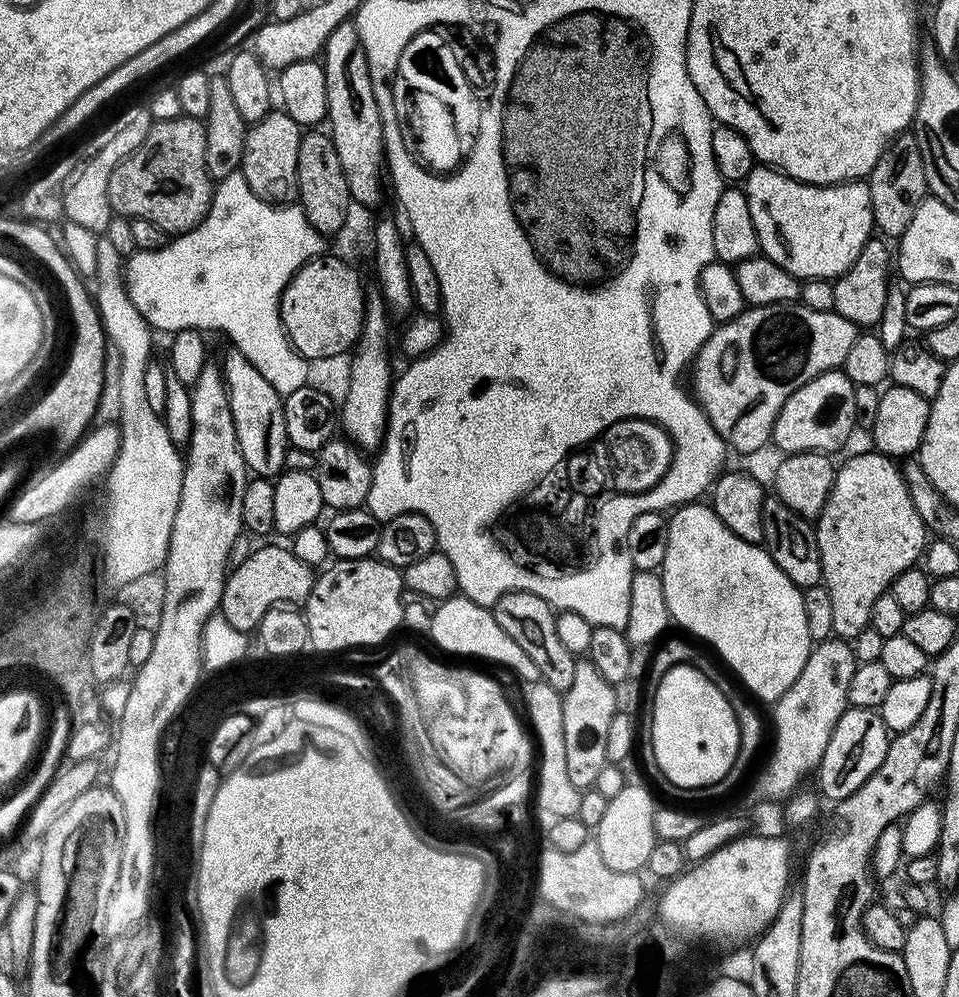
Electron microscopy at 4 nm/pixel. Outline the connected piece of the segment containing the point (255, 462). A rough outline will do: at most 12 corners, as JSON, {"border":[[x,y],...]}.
{"border":[[229,347],[224,373],[244,465],[285,471],[283,399]]}

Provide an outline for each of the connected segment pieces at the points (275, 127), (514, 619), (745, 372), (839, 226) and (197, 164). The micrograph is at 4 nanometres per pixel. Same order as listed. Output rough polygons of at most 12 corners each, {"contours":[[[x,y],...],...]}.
{"contours":[[[283,110],[248,129],[240,171],[268,204],[297,199],[301,124]],[[507,592],[490,611],[563,694],[578,660],[541,594]],[[799,302],[717,323],[690,391],[731,451],[843,369],[856,324]],[[864,180],[742,182],[760,252],[835,281],[873,239]],[[203,120],[153,123],[110,174],[113,213],[166,233],[212,205]]]}

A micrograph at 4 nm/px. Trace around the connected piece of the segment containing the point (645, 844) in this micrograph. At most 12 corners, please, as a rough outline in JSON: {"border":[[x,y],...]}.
{"border":[[614,792],[594,843],[610,870],[639,873],[658,842],[657,801]]}

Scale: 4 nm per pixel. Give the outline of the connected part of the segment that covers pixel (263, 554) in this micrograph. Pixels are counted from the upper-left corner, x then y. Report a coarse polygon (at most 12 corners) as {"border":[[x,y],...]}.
{"border":[[268,544],[227,573],[219,615],[248,634],[300,606],[313,565]]}

